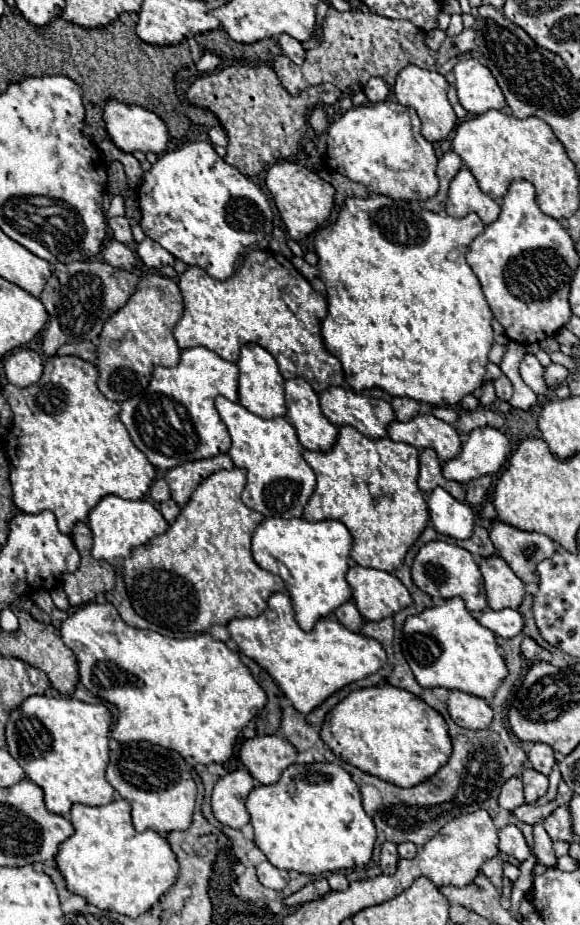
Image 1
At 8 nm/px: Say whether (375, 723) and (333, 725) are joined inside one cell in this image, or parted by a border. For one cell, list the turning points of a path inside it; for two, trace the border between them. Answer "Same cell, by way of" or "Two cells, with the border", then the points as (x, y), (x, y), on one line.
Same cell, by way of (354, 718)

